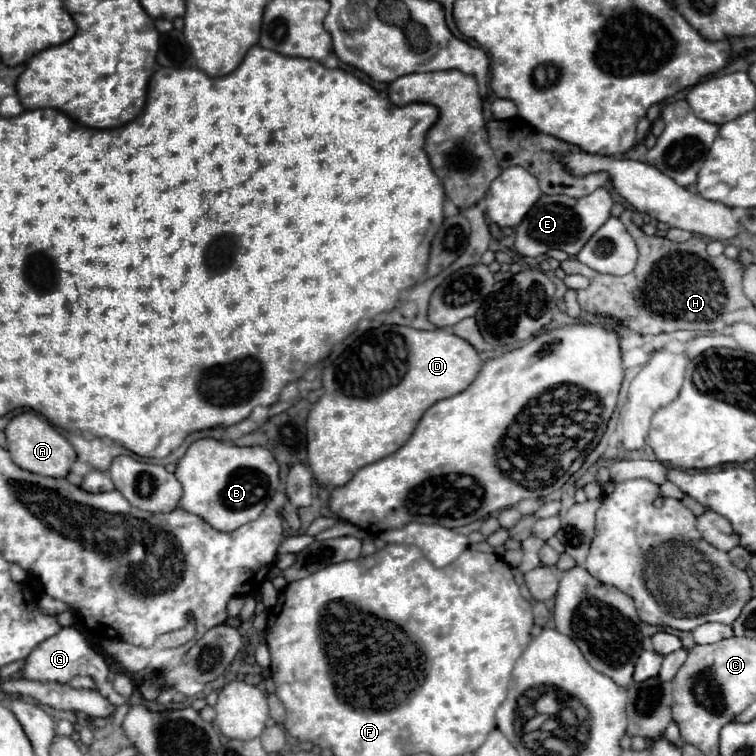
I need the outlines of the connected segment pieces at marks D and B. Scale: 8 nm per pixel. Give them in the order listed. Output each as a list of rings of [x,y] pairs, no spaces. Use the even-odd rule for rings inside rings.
[[[380,326],[358,336],[336,362],[324,368],[322,382],[326,392],[314,404],[306,420],[308,466],[316,482],[320,486],[344,486],[362,466],[394,454],[406,444],[426,408],[466,390],[480,366],[482,358],[476,348],[470,348],[466,340],[442,328],[416,330],[410,326]]]
[[[212,438],[194,442],[174,472],[184,488],[182,508],[204,518],[212,528],[232,532],[256,520],[280,484],[280,468],[266,448],[238,448]]]

